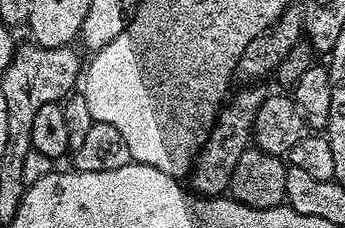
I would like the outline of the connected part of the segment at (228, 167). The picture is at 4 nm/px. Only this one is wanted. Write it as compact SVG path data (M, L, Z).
M261 83L246 84L241 87L245 89L239 90L237 94L234 92L222 104L217 119L213 122L213 128L209 130L209 137L201 144L201 150L197 153L192 170L187 177L194 194L203 197L219 197L228 190L229 180L235 171L235 163L239 163L239 155L243 155L243 151L250 148L253 140L255 115L259 107L263 107L267 96L267 90L263 86L264 84Z

